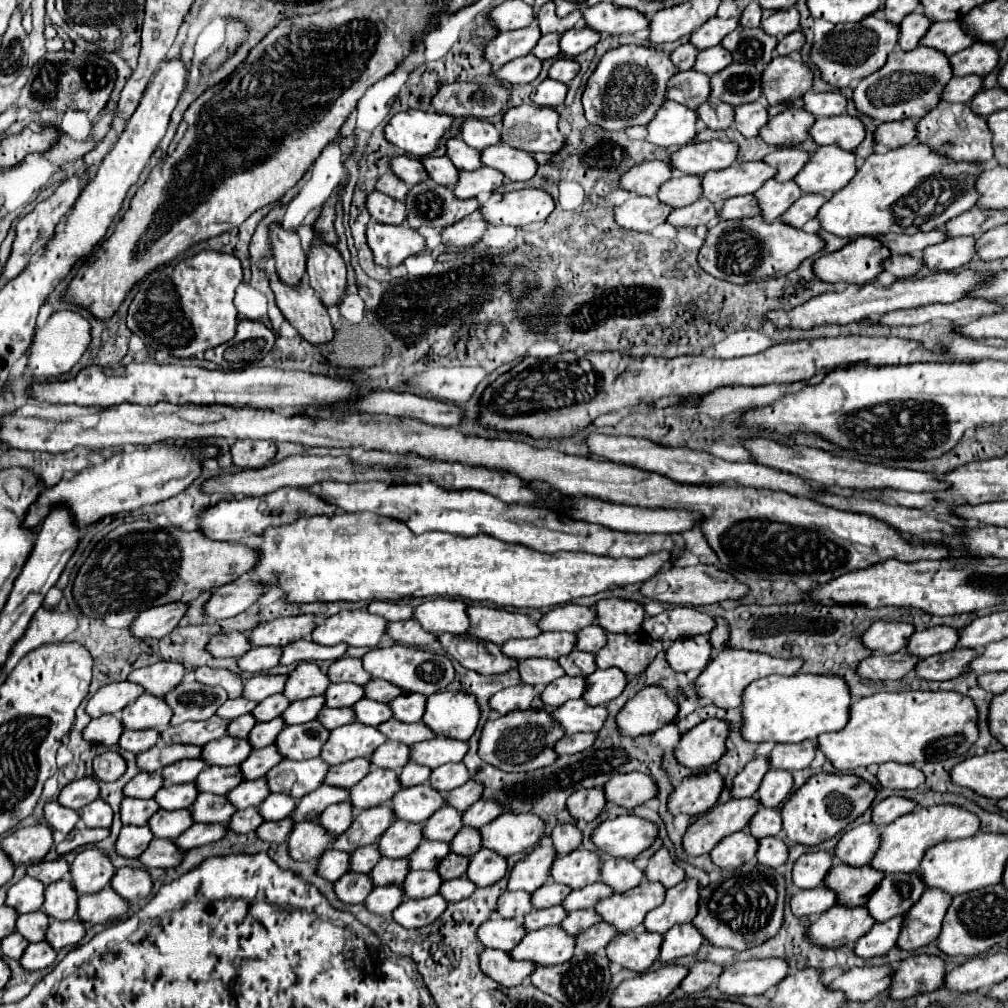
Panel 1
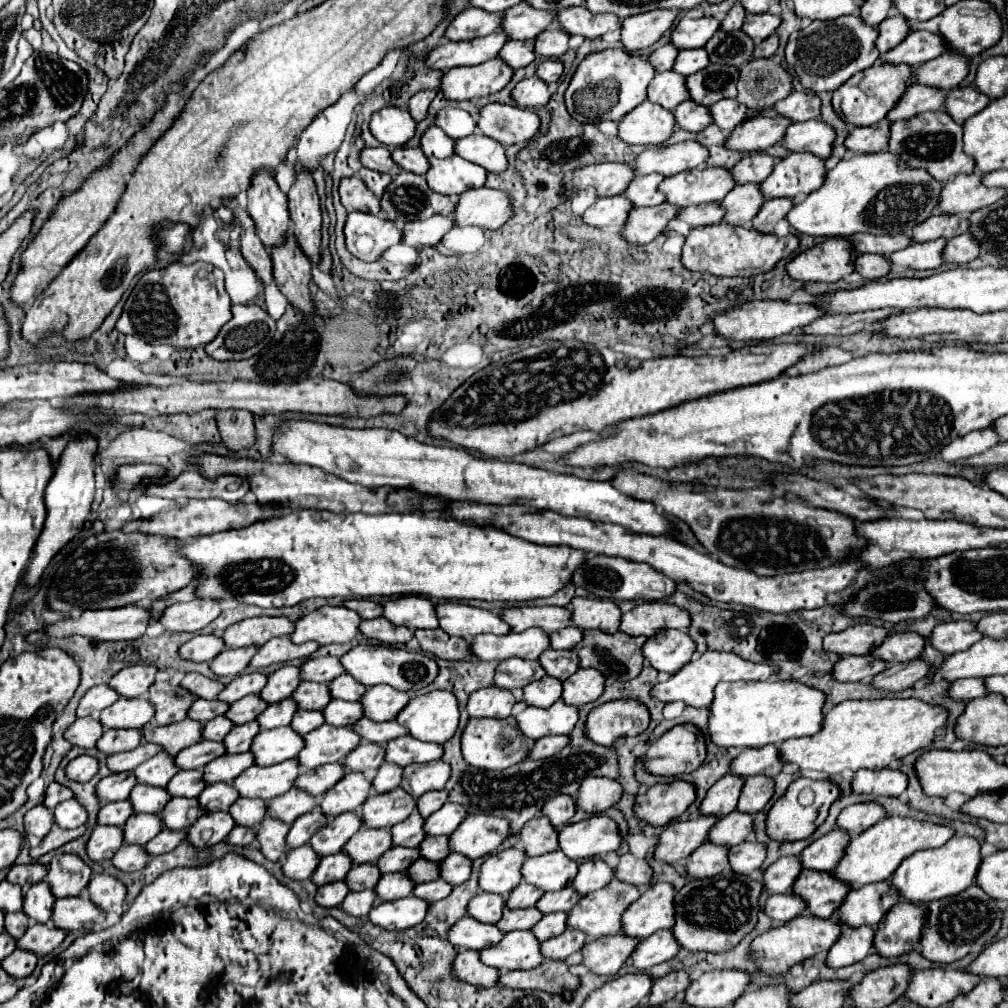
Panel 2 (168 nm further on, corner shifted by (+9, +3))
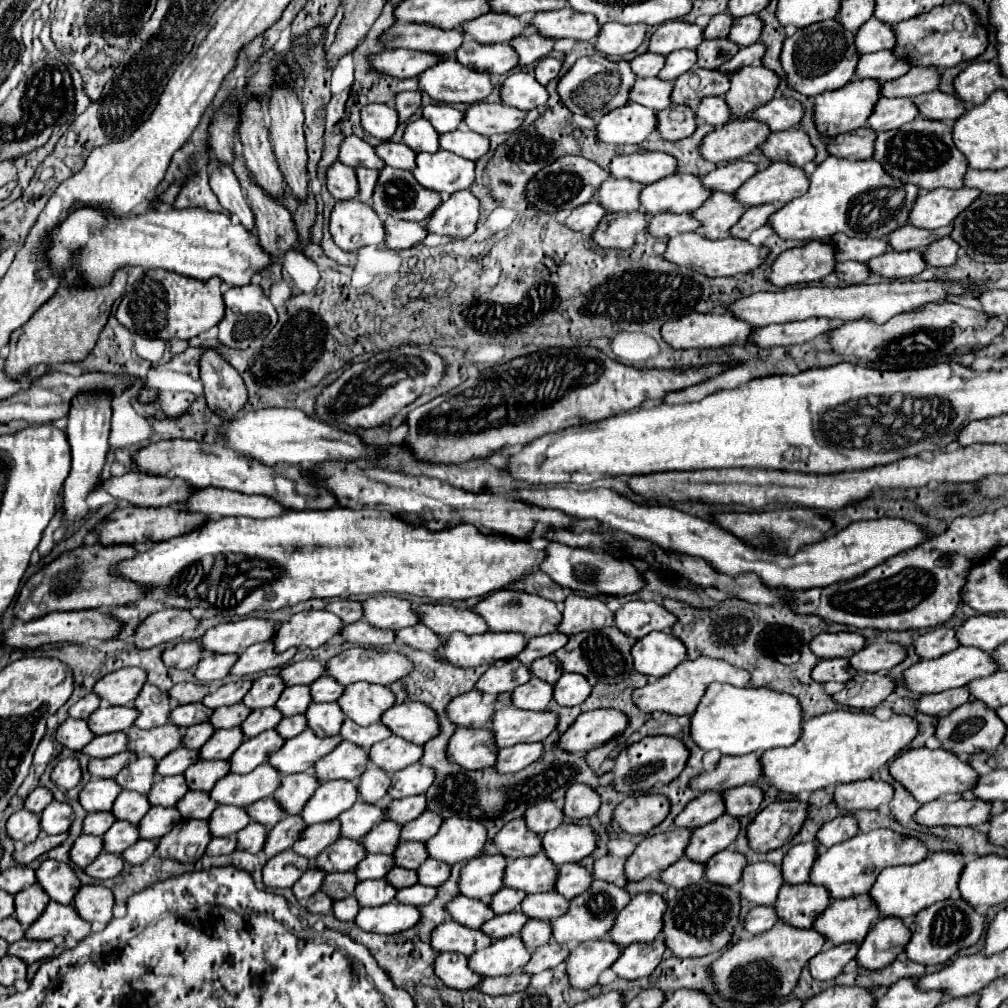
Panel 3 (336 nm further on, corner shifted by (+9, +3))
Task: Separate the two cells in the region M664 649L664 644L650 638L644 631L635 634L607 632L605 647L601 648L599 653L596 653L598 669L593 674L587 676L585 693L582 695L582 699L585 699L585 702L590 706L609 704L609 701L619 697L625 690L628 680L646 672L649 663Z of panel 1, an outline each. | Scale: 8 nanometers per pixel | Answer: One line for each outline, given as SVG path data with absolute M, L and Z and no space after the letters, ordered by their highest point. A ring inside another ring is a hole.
M644 631L635 634L607 632L605 647L596 653L597 668L619 667L629 679L634 678L646 672L649 663L664 649L664 644Z
M619 667L598 668L587 676L582 699L590 706L609 704L609 701L619 697L625 690L628 680L628 675Z

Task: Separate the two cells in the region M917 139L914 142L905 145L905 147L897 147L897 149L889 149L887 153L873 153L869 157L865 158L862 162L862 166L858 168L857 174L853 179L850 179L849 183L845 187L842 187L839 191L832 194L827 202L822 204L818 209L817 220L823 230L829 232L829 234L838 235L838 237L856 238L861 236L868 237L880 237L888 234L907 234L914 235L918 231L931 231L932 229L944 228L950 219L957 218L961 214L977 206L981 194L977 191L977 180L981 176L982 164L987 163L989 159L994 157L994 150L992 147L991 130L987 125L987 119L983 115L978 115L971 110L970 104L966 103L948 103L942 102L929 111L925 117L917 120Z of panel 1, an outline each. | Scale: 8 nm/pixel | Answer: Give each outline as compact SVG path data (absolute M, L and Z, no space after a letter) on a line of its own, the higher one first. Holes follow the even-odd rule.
M942 102L917 120L917 140L927 145L931 151L954 161L975 161L987 163L994 157L991 130L987 119L971 110L970 104Z
M914 140L914 142L909 143L909 145L905 145L905 147L897 147L897 149L889 149L887 153L873 153L873 155L869 155L869 157L865 158L862 162L862 166L858 168L857 174L854 175L853 179L850 179L849 183L846 184L845 187L842 187L839 191L832 194L827 202L822 204L822 206L818 209L817 220L820 222L820 225L823 230L829 232L829 234L838 235L838 237L845 238L856 238L861 236L868 237L880 237L888 234L907 234L914 235L918 231L931 231L932 229L944 228L947 225L950 219L957 218L961 214L965 214L965 212L972 209L972 207L977 206L977 201L979 201L981 194L977 191L977 180L981 176L982 164L979 164L975 161L954 161L949 157L944 157L942 155L938 155L934 151L931 151L931 148L927 147L927 145L921 144L918 140Z

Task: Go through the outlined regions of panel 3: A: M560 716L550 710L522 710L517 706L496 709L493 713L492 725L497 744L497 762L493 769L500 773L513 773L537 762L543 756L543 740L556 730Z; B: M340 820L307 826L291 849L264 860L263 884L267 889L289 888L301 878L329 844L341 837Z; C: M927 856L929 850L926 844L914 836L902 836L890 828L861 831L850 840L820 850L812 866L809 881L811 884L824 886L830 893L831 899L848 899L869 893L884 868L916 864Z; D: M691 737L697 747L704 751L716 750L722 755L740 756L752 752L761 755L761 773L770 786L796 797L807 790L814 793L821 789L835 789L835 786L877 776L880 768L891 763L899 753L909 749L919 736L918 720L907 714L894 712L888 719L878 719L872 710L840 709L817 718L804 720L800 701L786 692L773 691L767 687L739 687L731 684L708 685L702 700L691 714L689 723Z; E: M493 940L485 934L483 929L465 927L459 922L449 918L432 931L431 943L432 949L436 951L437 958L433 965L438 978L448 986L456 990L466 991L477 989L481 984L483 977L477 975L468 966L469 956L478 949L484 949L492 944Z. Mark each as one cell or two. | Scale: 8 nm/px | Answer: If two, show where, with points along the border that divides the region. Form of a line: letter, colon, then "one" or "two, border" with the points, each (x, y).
A: two, border (542, 742), (520, 742), (497, 749)
B: two, border (291, 848), (296, 854), (304, 855), (311, 862)
C: one
D: two, border (805, 720), (801, 725), (799, 737), (793, 743), (786, 746), (772, 747), (760, 754)
E: two, border (437, 953), (453, 951), (468, 957)

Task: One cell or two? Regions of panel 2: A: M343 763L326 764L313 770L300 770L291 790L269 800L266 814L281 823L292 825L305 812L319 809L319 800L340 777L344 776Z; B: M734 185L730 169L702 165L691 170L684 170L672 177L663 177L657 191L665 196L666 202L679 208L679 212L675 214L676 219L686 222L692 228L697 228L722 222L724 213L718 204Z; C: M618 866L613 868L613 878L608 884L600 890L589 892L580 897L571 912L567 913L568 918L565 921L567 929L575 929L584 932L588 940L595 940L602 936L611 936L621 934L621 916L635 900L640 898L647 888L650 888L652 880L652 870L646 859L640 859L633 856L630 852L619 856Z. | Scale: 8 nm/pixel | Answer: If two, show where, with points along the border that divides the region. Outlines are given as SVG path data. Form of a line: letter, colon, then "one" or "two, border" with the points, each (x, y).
A: two, border (293, 787), (295, 786), (302, 791), (306, 791), (318, 800)
B: two, border (717, 204), (711, 201), (689, 204), (679, 209)
C: two, border (613, 877), (615, 876), (621, 881), (632, 883), (641, 892)

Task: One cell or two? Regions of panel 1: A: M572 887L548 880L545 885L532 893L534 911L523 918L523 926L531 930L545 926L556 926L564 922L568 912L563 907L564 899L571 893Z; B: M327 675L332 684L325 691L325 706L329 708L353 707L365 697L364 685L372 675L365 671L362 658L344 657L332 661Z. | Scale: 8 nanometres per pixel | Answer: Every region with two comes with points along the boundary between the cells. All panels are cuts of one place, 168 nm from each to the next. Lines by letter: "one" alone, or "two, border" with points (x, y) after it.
A: two, border (561, 904), (554, 904), (546, 908), (534, 908)
B: two, border (332, 683), (350, 681), (363, 686)

